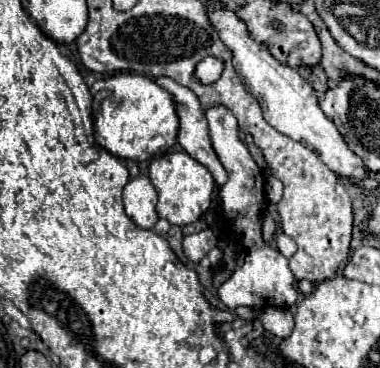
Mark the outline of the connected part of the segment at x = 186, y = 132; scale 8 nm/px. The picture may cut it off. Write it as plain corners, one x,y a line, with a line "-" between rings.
155,77
155,83
173,95
173,103
175,103
177,117
179,117
177,141
193,159
197,159
199,163
203,163
211,171
217,185
223,185
225,183
225,169
223,169
221,161
217,161
217,155
211,147
205,111
201,109
197,95
191,89
177,85
169,77

